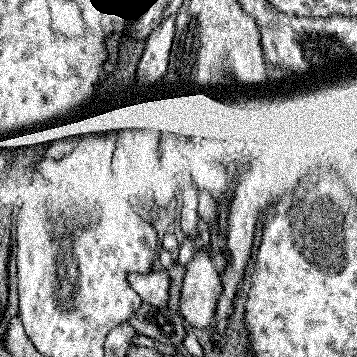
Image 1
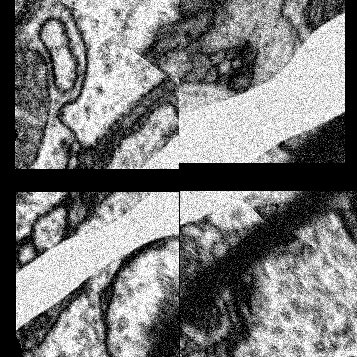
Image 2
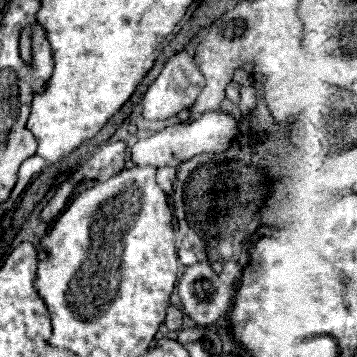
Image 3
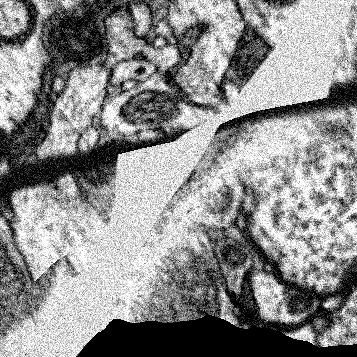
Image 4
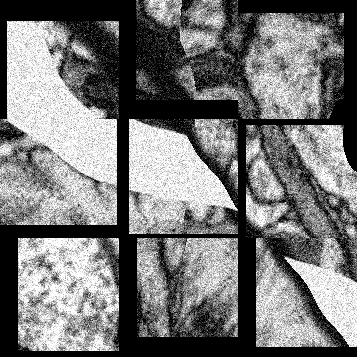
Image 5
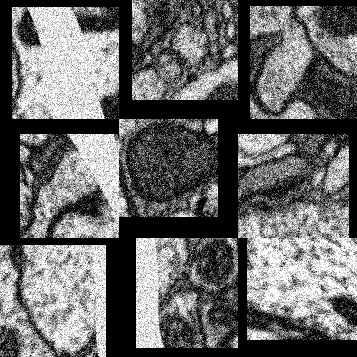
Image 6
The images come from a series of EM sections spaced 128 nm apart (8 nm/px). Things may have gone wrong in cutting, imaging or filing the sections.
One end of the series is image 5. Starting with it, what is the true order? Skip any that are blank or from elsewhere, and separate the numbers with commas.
5, 1, 3, 2, 6, 4

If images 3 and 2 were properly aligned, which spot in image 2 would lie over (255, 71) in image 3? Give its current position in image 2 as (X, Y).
(245, 54)

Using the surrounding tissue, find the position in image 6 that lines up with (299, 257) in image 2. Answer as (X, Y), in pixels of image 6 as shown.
(277, 223)

